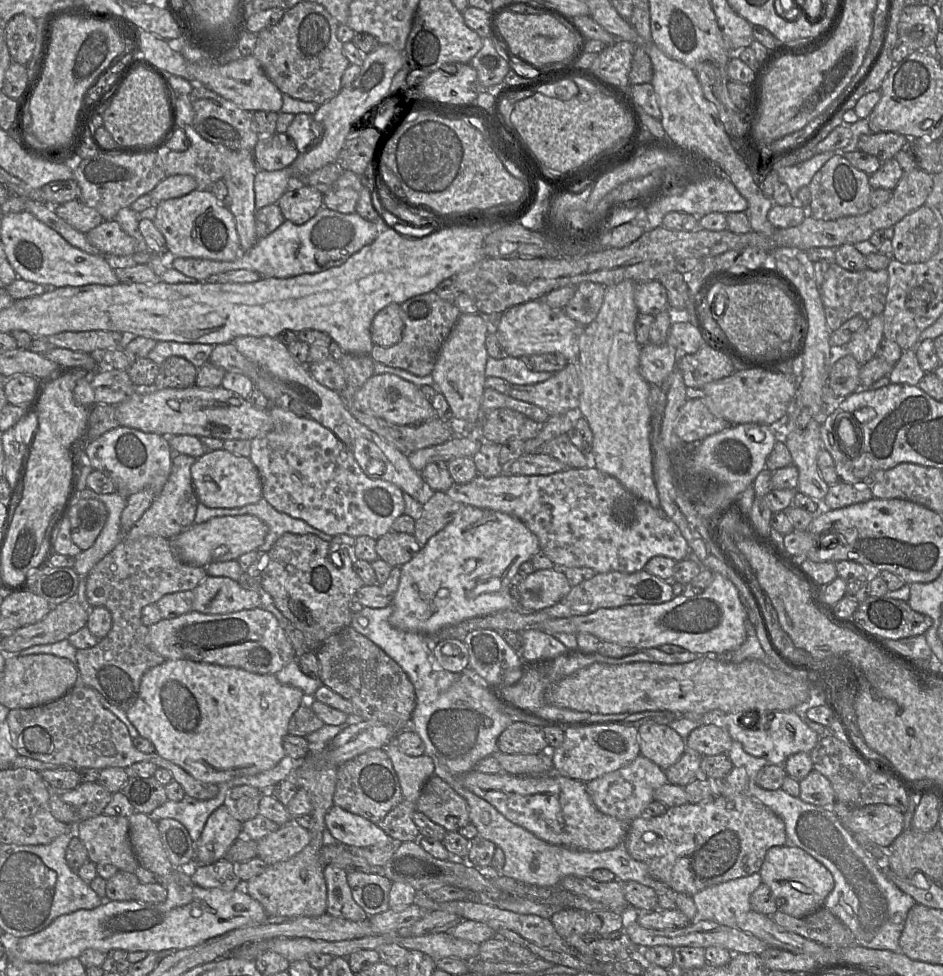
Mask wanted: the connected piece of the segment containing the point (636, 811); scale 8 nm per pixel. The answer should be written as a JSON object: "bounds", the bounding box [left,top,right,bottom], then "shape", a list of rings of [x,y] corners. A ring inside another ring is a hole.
{"bounds":[585,754,668,822],"shape":[[[640,754],[625,766],[591,780],[585,785],[592,803],[600,812],[631,822],[642,815],[644,809],[654,800],[655,790],[666,783],[668,779],[664,770]]]}

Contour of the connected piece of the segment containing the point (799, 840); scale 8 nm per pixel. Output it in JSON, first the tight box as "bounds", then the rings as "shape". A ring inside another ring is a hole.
{"bounds":[727,740,916,952],"shape":[[[733,740],[727,755],[733,766],[745,767],[749,778],[749,794],[783,819],[788,838],[785,846],[803,849],[830,871],[834,888],[826,897],[823,906],[847,926],[857,939],[858,946],[901,952],[900,936],[907,914],[916,904],[915,899],[901,891],[887,877],[880,861],[871,857],[858,844],[830,807],[806,803],[799,796],[791,796],[781,788],[761,788],[755,779],[759,770],[769,763],[763,757],[754,757],[745,752],[740,742]]]}

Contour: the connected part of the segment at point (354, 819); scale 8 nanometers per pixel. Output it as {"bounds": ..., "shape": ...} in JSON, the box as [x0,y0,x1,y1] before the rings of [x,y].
{"bounds":[324,806,396,848],"shape":[[[332,806],[324,820],[326,828],[339,844],[350,848],[384,847],[396,843],[377,824],[339,806]]]}

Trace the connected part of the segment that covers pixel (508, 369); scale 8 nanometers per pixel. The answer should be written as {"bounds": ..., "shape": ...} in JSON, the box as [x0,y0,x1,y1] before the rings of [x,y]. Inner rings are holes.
{"bounds":[485,357,557,385],"shape":[[[506,357],[503,359],[488,358],[485,368],[486,377],[498,377],[510,385],[529,385],[543,382],[557,372],[536,372],[526,367],[520,358]]]}

